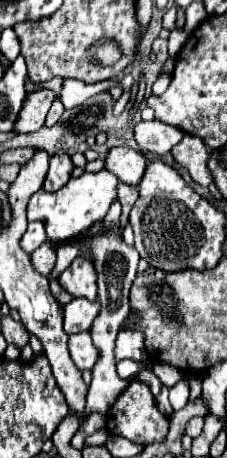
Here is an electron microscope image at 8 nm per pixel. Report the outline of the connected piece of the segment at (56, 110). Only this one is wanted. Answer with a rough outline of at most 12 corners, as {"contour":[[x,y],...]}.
{"contour":[[57,98],[47,114],[45,126],[53,126],[61,114],[63,104]]}

